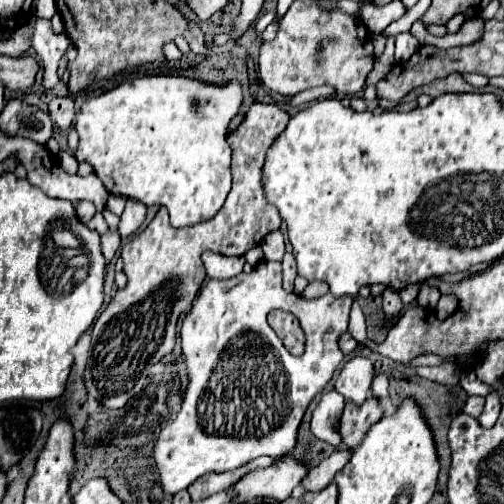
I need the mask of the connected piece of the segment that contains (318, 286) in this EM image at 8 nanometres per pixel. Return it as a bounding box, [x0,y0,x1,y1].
[302,280,328,299]

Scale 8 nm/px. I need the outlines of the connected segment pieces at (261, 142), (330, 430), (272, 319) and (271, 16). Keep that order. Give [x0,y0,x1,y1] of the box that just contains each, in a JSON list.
[[86,101,290,409],[310,391,344,447],[268,309,304,355],[256,10,277,45]]

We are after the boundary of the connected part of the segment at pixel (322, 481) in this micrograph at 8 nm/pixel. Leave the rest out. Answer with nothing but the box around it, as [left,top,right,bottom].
[302,449,352,491]

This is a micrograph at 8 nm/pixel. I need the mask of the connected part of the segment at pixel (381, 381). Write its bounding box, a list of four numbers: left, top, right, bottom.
[372,373,388,401]

